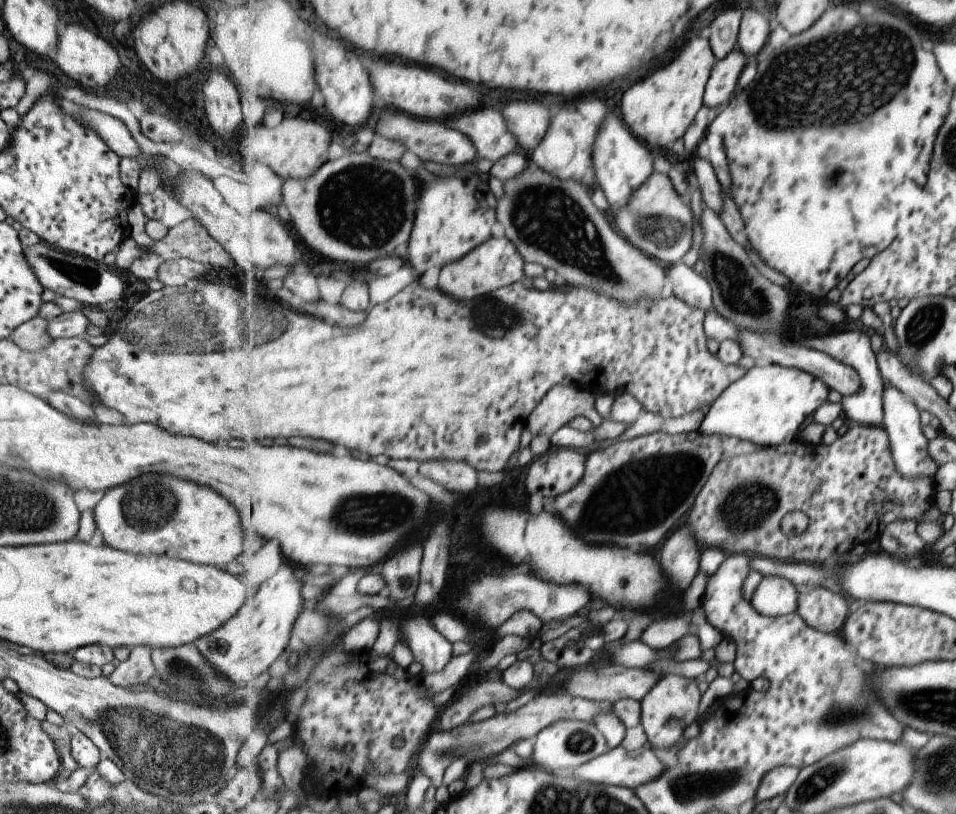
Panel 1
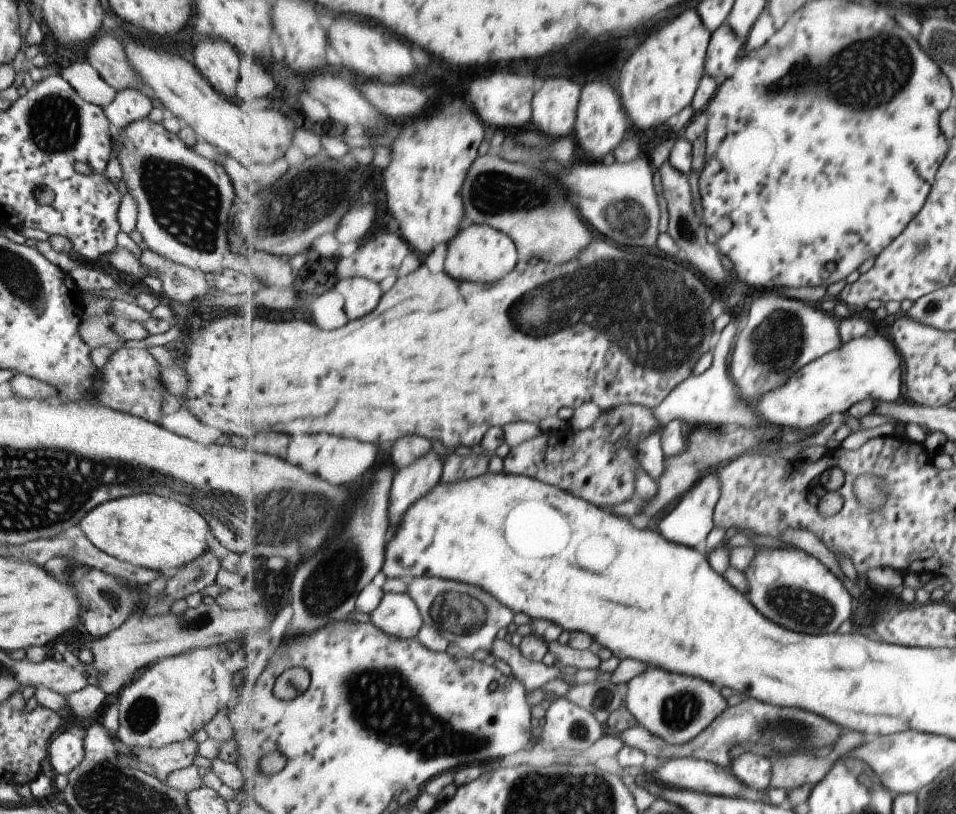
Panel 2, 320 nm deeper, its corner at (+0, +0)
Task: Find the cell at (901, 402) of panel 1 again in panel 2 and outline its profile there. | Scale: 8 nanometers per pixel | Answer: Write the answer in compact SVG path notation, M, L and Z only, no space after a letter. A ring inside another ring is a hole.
M874 332L843 343L837 350L804 366L758 404L758 414L771 426L784 430L807 430L825 418L836 418L861 400L895 403L903 400L905 372L901 353L891 337Z

